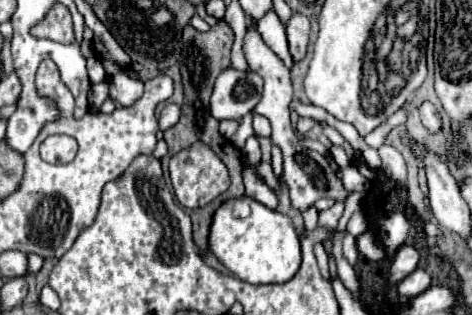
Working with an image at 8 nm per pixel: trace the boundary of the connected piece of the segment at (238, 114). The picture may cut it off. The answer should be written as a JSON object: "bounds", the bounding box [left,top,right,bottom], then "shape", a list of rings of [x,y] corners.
{"bounds":[209,69,261,121],"shape":[[[225,69],[213,87],[209,109],[217,121],[235,119],[241,121],[261,99],[261,77],[253,71],[243,73],[235,69]]]}

